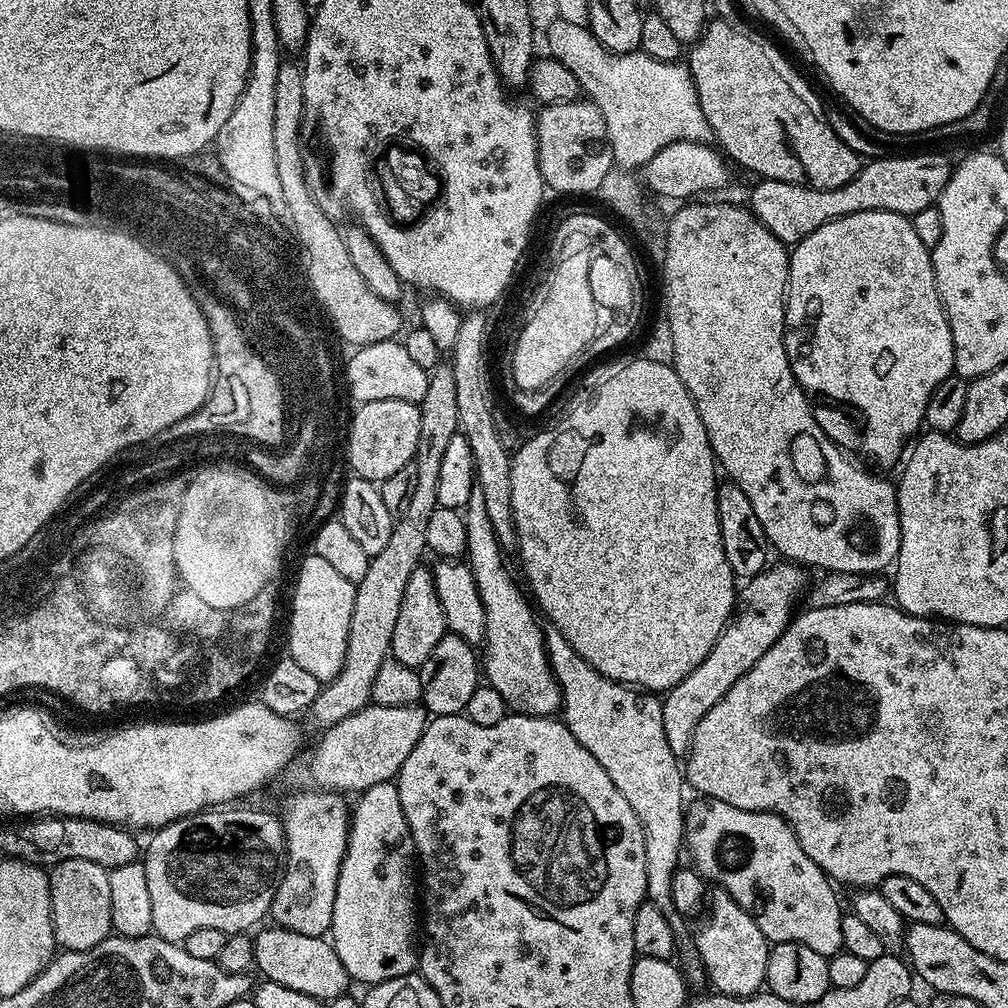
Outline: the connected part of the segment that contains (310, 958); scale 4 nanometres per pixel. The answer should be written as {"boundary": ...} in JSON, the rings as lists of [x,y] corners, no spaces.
{"boundary":[[[279,926],[267,927],[261,927],[255,933],[256,941],[252,944],[252,956],[263,979],[278,982],[278,986],[290,986],[290,990],[299,990],[302,994],[310,994],[310,998],[325,1002],[336,1000],[349,991],[350,977],[346,966],[342,966],[338,954],[324,936],[298,934]]]}

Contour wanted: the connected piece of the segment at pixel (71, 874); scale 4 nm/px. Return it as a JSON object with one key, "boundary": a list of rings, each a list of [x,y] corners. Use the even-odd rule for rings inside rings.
{"boundary":[[[82,858],[63,860],[51,869],[48,885],[52,895],[52,925],[57,945],[61,949],[69,952],[85,952],[101,944],[107,936],[113,935],[108,873],[109,869],[98,866],[98,862],[82,862]]]}

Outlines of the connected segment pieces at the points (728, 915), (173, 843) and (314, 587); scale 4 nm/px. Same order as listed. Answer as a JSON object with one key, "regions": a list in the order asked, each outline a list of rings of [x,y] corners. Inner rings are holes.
{"regions":[[[[723,890],[713,891],[703,913],[700,929],[695,929],[696,952],[707,980],[722,996],[755,996],[766,984],[766,966],[770,942],[758,930],[758,922],[748,909],[738,906]],[[709,903],[709,904],[708,904]],[[708,908],[708,913],[707,912]]],[[[240,806],[195,812],[193,816],[171,820],[165,828],[157,828],[151,833],[152,841],[143,849],[142,863],[150,889],[152,932],[163,940],[182,942],[193,930],[205,927],[229,934],[244,932],[247,928],[255,929],[261,923],[259,920],[271,913],[286,860],[284,826],[279,815],[271,816],[256,808],[236,807]]],[[[308,554],[301,562],[296,593],[292,596],[287,655],[321,682],[334,679],[344,665],[346,642],[350,634],[350,614],[354,614],[355,593],[355,583],[342,578],[342,574],[338,574],[338,570],[334,570],[334,566],[329,566],[322,558]]]]}

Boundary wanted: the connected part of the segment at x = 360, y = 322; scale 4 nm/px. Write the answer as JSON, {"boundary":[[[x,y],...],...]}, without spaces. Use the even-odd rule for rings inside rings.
{"boundary":[[[281,63],[278,83],[274,89],[274,114],[270,117],[272,124],[270,160],[271,163],[276,163],[276,180],[280,183],[280,196],[284,199],[289,214],[292,215],[291,227],[294,232],[296,227],[296,232],[300,235],[300,244],[304,247],[304,256],[308,259],[307,283],[339,339],[341,336],[346,343],[352,344],[351,346],[391,340],[400,328],[400,316],[396,313],[397,305],[388,303],[378,294],[374,294],[374,290],[363,281],[362,275],[355,270],[350,254],[347,253],[345,237],[341,230],[339,232],[332,225],[331,218],[316,205],[311,190],[307,188],[304,164],[300,161],[300,119],[306,115],[305,102],[303,67],[299,63]]]}

